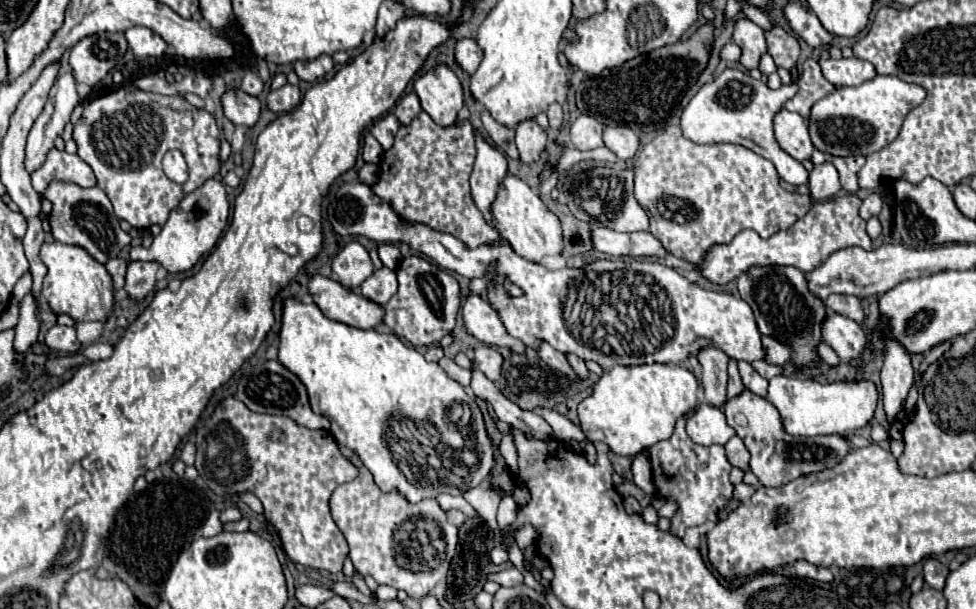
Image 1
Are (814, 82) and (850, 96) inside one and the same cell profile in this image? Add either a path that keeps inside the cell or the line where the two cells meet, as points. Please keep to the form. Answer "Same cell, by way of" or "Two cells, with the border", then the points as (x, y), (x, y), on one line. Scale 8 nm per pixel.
Two cells, with the border (808, 121), (810, 120), (813, 106), (824, 97), (830, 96), (830, 93), (834, 93), (837, 88)

